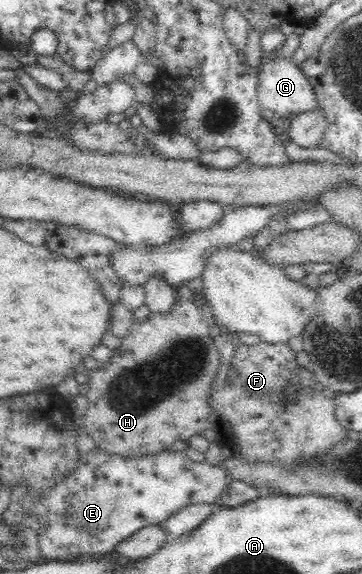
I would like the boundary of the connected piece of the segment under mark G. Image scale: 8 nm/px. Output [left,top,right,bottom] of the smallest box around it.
[257,53,318,119]

